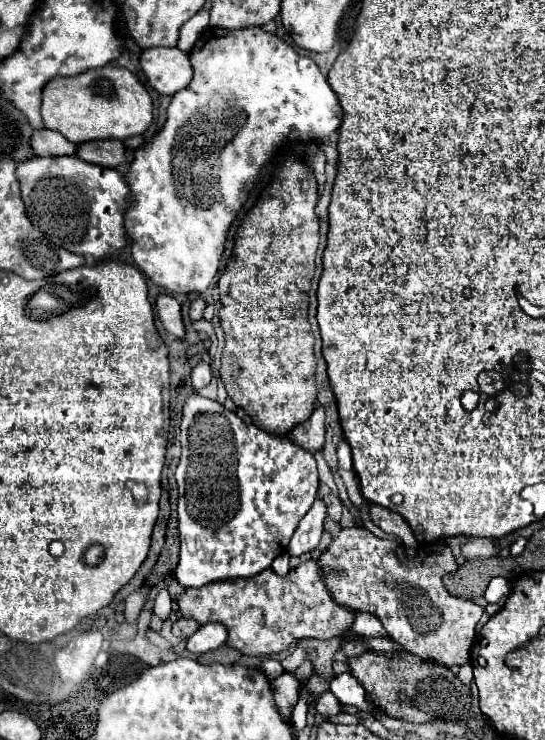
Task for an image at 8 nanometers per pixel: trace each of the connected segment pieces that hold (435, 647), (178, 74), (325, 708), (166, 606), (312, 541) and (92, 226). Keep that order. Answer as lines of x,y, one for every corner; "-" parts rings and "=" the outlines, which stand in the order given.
350,527
340,531
340,535
328,545
328,549
322,551
318,561
326,569
326,585
330,585
334,601
354,611
374,613
386,627
388,637
401,644
406,651
450,668
470,663
472,645
476,641
476,625
484,613
484,607
476,605
474,601
454,597
444,587
442,577
446,575
446,571
458,569
458,563
444,541
422,543
418,547
416,559
408,559
402,543
378,539
364,527
=
176,47
146,49
140,57
140,65
150,87
162,95
174,95
176,91
190,85
194,77
188,53
178,51
=
324,691
324,693
320,693
320,697
316,699
314,709
316,709
320,715
324,715
324,717
332,717
332,715
340,713
340,703
336,701
334,695
330,695
330,691
=
160,589
160,593
156,595
154,613
156,613
160,619
166,619
166,617
172,613
172,599
170,599
168,589
=
316,497
312,509
306,513
298,529
294,531
294,537
288,545
288,553
302,555
312,551
320,543
320,537
324,531
324,519
326,519
326,503
322,497
=
76,155
70,157
32,157
16,165
16,179
20,183
22,201
26,205
26,215
34,227
38,227
44,237
76,255
92,255
94,259
110,259
118,255
126,247
126,227
124,215
130,209
130,189
124,183
124,175
116,169
100,167
78,159

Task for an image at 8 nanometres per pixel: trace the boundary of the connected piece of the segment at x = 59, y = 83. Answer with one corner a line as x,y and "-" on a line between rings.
114,65
80,73
76,77
54,77
44,87
42,119
46,129
62,133
72,143
98,139
128,139
142,135
152,125
152,97
144,83
128,69

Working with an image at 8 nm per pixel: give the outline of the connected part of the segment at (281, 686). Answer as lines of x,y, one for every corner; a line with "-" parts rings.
284,673
280,677
276,677
272,681
272,689
274,689
274,699
276,705
282,709
282,713
286,717
290,717
292,709
298,701
298,691
300,691
300,681
292,675
292,673

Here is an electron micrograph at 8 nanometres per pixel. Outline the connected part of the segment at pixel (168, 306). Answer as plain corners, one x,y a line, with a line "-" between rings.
160,295
156,299
156,313
158,313
162,325
166,327
166,331
170,331
176,339
184,339
186,329
184,329
184,323
182,323
180,303
174,297

